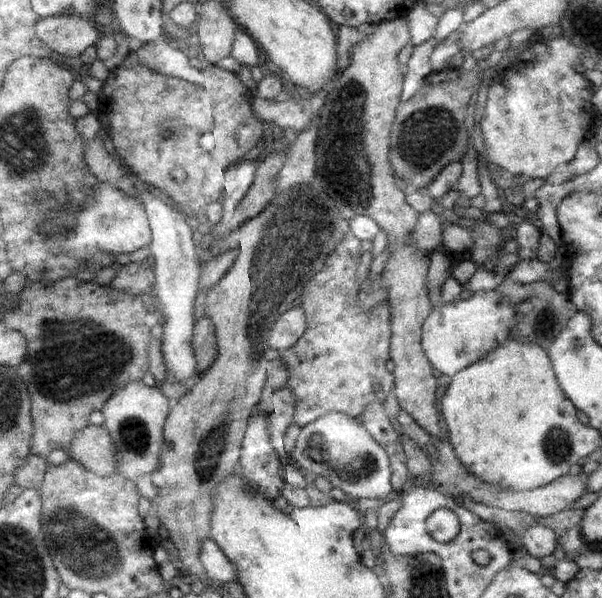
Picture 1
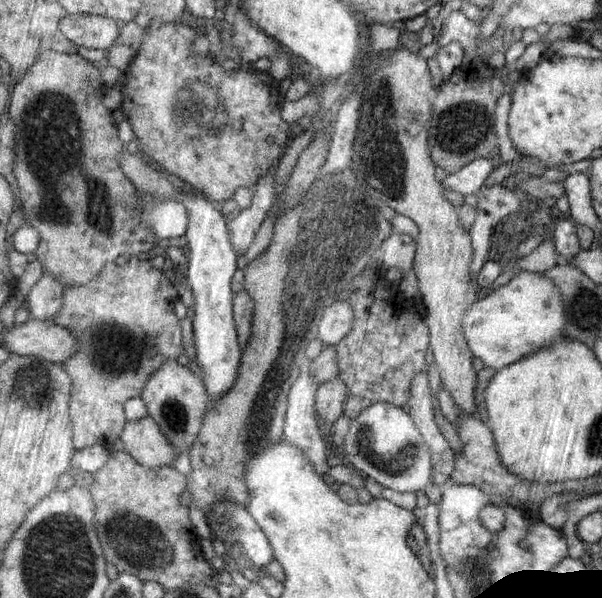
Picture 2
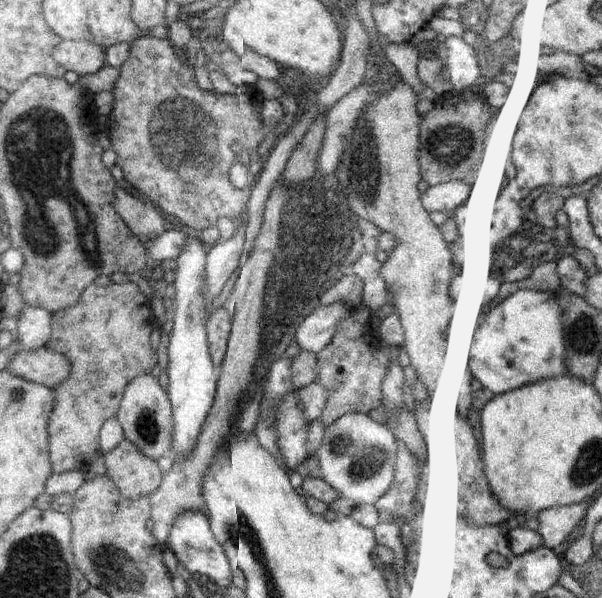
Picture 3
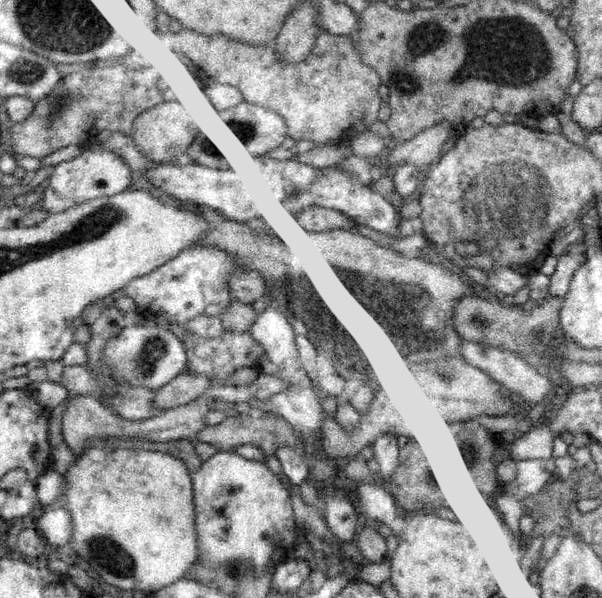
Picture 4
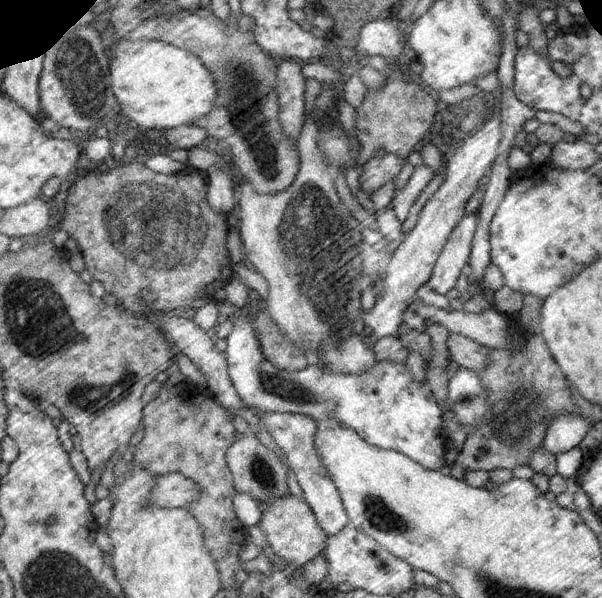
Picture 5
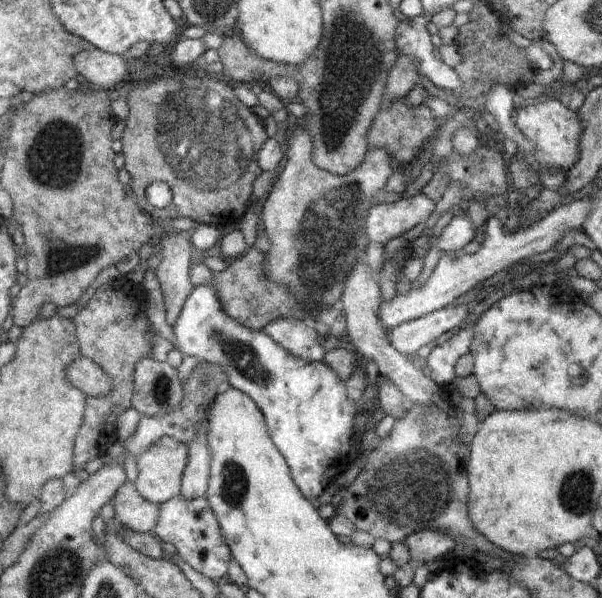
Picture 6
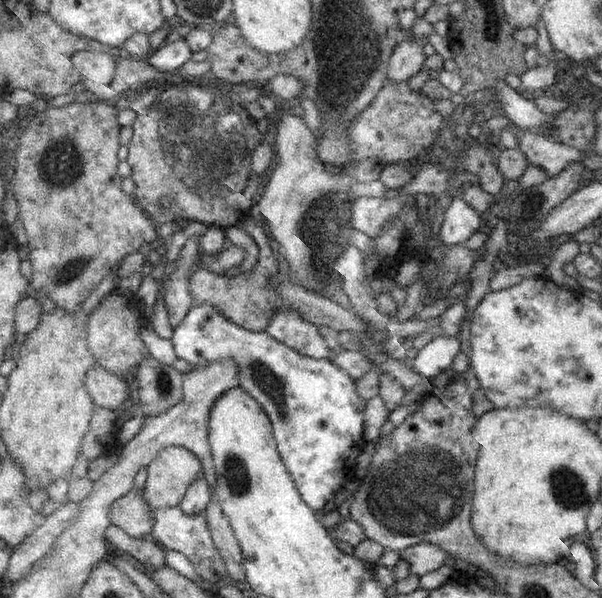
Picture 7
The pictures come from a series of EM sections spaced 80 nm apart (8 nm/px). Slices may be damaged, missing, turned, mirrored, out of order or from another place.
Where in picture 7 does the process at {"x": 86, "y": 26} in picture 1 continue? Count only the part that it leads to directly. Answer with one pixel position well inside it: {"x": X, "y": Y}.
{"x": 93, "y": 69}

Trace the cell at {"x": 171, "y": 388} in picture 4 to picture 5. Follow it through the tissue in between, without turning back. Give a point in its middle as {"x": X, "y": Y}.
{"x": 463, "y": 353}

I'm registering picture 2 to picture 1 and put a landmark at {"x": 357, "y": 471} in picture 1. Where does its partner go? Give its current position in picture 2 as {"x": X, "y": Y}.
{"x": 403, "y": 466}

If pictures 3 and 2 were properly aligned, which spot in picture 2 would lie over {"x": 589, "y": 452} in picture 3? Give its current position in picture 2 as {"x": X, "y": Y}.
{"x": 599, "y": 430}

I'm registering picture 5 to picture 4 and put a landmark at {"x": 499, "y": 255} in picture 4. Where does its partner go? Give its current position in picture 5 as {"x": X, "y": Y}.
{"x": 202, "y": 198}

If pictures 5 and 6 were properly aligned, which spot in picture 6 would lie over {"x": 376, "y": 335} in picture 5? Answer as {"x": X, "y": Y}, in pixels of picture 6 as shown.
{"x": 331, "y": 347}

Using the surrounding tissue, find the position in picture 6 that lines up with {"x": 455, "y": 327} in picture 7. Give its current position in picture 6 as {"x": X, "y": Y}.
{"x": 461, "y": 333}

